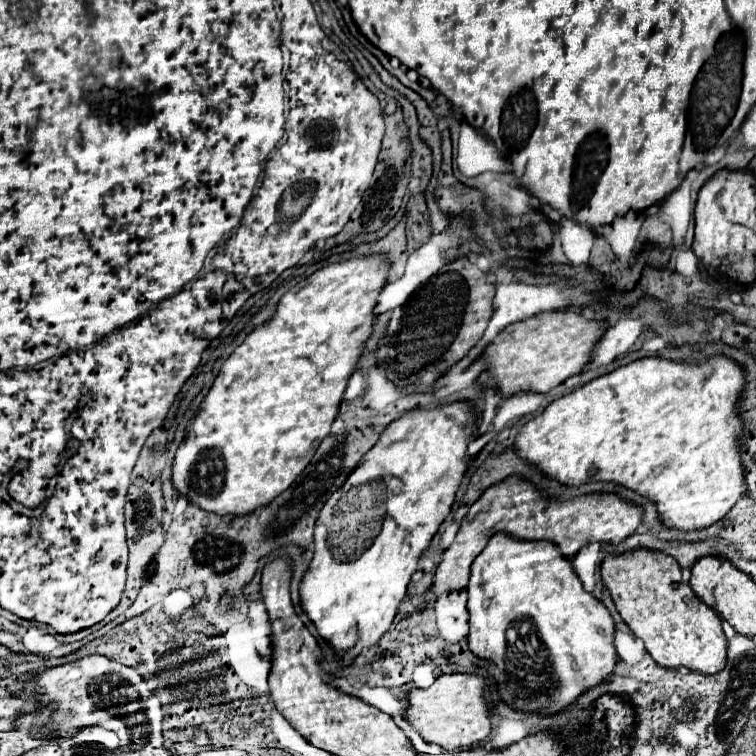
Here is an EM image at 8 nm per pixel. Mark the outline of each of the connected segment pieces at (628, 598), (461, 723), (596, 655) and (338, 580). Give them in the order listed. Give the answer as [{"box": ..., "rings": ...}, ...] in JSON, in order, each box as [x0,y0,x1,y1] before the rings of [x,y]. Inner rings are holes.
[{"box":[601,549,727,675],"rings":[[[639,549],[619,557],[607,557],[601,565],[601,577],[619,615],[633,635],[645,643],[659,667],[685,667],[701,675],[715,675],[727,663],[727,637],[721,619],[681,581],[681,567],[675,559],[665,553]]]},{"box":[405,675,491,751],"rings":[[[441,675],[427,689],[409,689],[407,703],[405,721],[419,733],[423,741],[435,743],[447,751],[475,747],[491,731],[491,719],[483,699],[483,677],[479,675]]]},{"box":[467,533,619,717],"rings":[[[499,533],[499,535],[493,535],[487,543],[487,547],[483,549],[483,555],[479,555],[471,567],[471,579],[469,579],[469,587],[467,587],[467,593],[469,593],[469,603],[467,603],[467,609],[469,609],[469,623],[471,623],[471,633],[469,633],[469,649],[473,655],[477,655],[479,659],[487,659],[491,663],[497,665],[499,669],[499,677],[495,677],[495,683],[497,683],[497,689],[499,689],[499,697],[503,703],[507,703],[509,707],[513,707],[515,711],[521,711],[521,713],[539,713],[543,717],[549,717],[549,715],[557,715],[561,711],[565,711],[569,705],[573,705],[585,691],[605,683],[611,675],[613,675],[613,669],[615,669],[615,663],[619,659],[617,655],[617,649],[615,649],[615,641],[613,641],[613,633],[615,633],[615,623],[611,619],[611,613],[607,611],[607,607],[597,601],[591,593],[587,593],[579,581],[579,577],[575,575],[569,559],[561,557],[559,553],[559,547],[549,543],[549,541],[517,541],[517,539],[511,539],[509,535],[505,533]]]},{"box":[299,401,475,665],"rings":[[[457,401],[457,403],[449,403],[449,405],[437,405],[435,409],[413,409],[403,413],[403,417],[399,417],[397,421],[393,421],[379,437],[379,441],[375,443],[375,447],[371,451],[367,451],[363,455],[363,459],[359,461],[359,465],[355,467],[355,471],[347,477],[347,481],[343,483],[343,487],[339,491],[335,491],[327,503],[323,505],[321,513],[319,513],[319,523],[315,525],[315,535],[313,535],[313,543],[315,543],[315,551],[313,551],[313,559],[309,563],[309,569],[305,571],[303,579],[301,579],[301,587],[299,587],[299,595],[301,595],[301,607],[307,613],[307,617],[313,621],[313,625],[317,627],[317,633],[333,647],[337,659],[341,661],[341,665],[351,665],[355,661],[355,657],[361,653],[361,649],[375,645],[383,633],[391,627],[397,607],[401,603],[401,599],[405,597],[407,591],[407,583],[411,579],[411,575],[417,571],[417,561],[421,557],[421,553],[429,547],[433,535],[437,533],[439,525],[443,523],[443,519],[449,515],[455,493],[461,485],[461,479],[465,475],[467,469],[467,459],[465,459],[465,451],[467,451],[467,443],[471,441],[471,437],[475,435],[475,409],[469,407],[469,403],[465,401]]]}]

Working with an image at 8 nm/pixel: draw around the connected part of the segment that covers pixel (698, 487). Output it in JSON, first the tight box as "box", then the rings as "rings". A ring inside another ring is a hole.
{"box":[513,357,745,531],"rings":[[[645,357],[555,399],[541,415],[521,427],[513,449],[529,465],[561,485],[579,487],[587,481],[623,485],[655,503],[659,521],[665,527],[679,531],[705,529],[723,519],[743,497],[745,473],[739,451],[739,431],[743,425],[737,413],[743,383],[743,369],[727,357],[713,357],[697,367],[661,357]]]}

